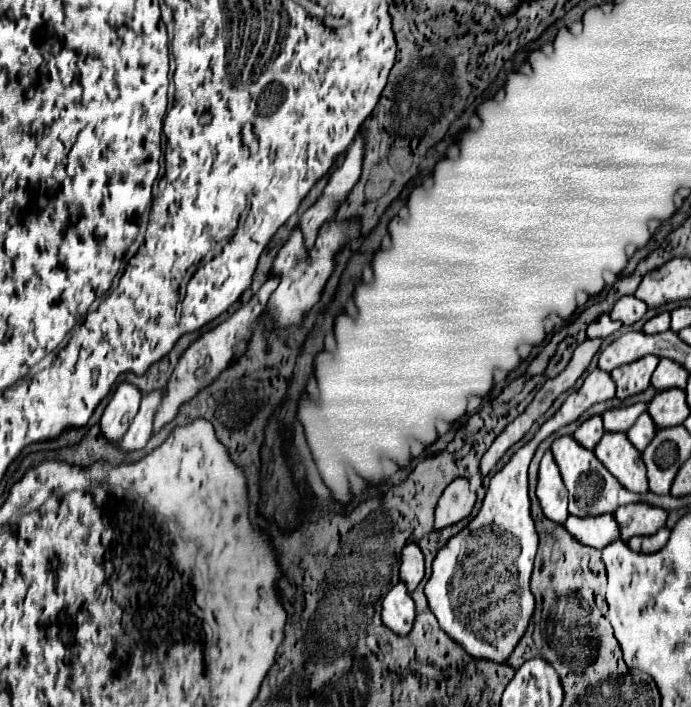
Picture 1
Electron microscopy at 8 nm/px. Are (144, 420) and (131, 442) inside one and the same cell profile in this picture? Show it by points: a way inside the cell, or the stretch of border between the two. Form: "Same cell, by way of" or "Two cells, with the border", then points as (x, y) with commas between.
Same cell, by way of (136, 445)

